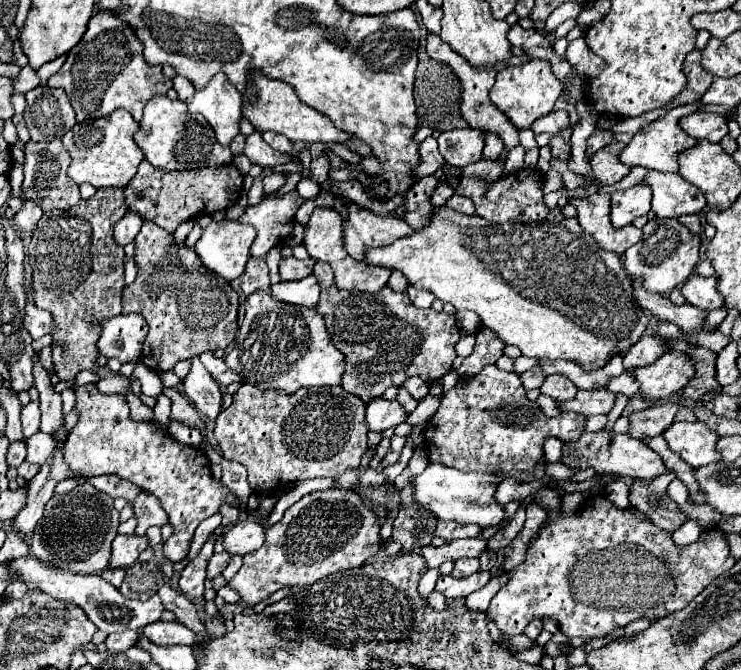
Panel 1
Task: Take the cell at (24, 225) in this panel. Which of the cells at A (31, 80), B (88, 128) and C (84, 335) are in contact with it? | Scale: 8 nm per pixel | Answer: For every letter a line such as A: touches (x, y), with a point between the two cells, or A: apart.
A: apart
B: apart
C: touches (36, 223)

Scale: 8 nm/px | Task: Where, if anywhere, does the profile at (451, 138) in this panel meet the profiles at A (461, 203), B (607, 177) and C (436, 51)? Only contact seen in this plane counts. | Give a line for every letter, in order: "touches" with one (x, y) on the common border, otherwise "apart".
A: apart
B: apart
C: touches (475, 128)

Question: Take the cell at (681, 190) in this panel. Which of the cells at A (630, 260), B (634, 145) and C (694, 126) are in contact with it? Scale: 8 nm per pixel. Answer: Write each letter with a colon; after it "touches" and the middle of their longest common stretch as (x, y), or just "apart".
A: touches (666, 217)
B: touches (664, 171)
C: apart

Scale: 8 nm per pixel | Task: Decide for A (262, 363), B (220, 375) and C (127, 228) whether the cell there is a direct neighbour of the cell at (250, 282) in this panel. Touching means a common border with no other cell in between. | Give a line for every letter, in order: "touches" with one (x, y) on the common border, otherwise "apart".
A: touches (259, 290)
B: apart
C: apart

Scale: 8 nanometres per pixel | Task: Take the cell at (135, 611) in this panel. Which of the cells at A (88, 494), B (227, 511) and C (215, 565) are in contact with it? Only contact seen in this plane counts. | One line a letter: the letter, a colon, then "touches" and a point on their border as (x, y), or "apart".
A: touches (59, 568)
B: apart
C: apart

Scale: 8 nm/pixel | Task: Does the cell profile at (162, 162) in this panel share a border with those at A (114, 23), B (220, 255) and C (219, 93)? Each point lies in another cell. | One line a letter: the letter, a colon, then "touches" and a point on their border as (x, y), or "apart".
A: touches (147, 102)
B: apart
C: touches (208, 124)

